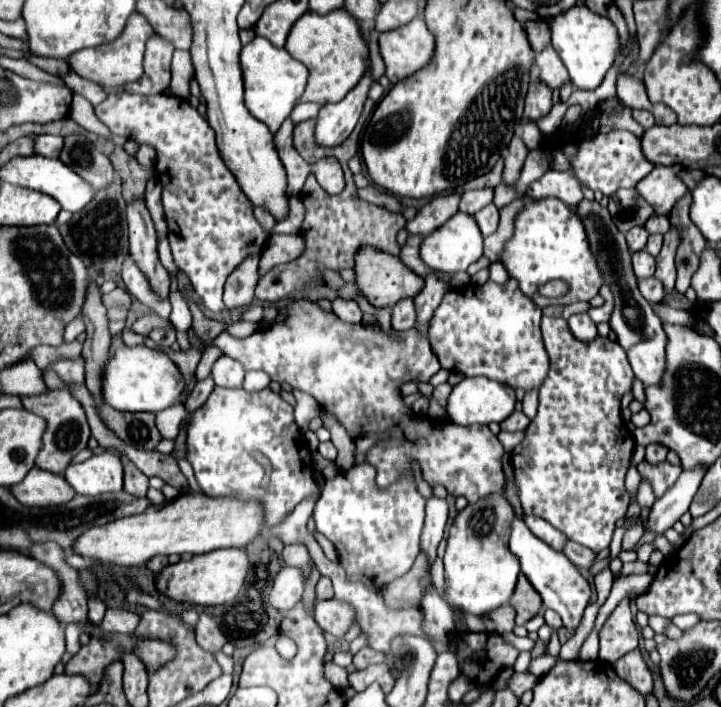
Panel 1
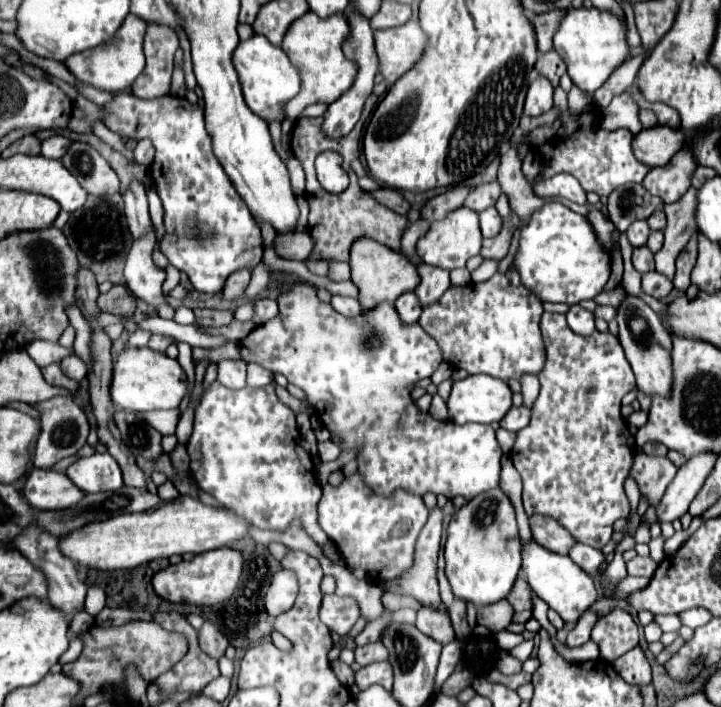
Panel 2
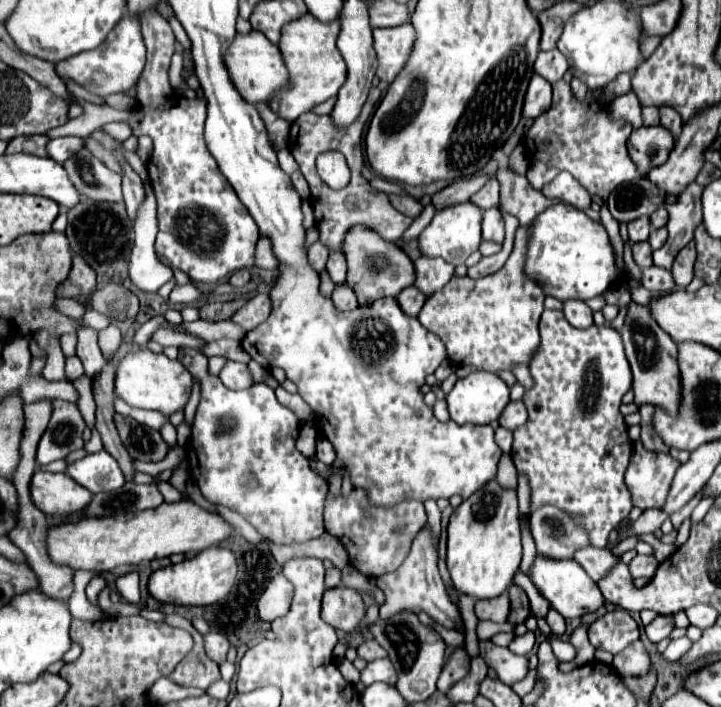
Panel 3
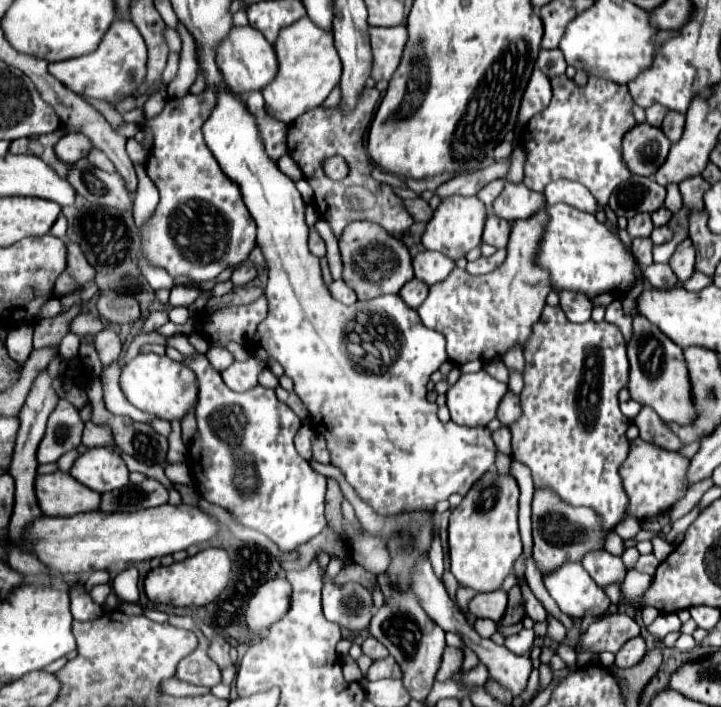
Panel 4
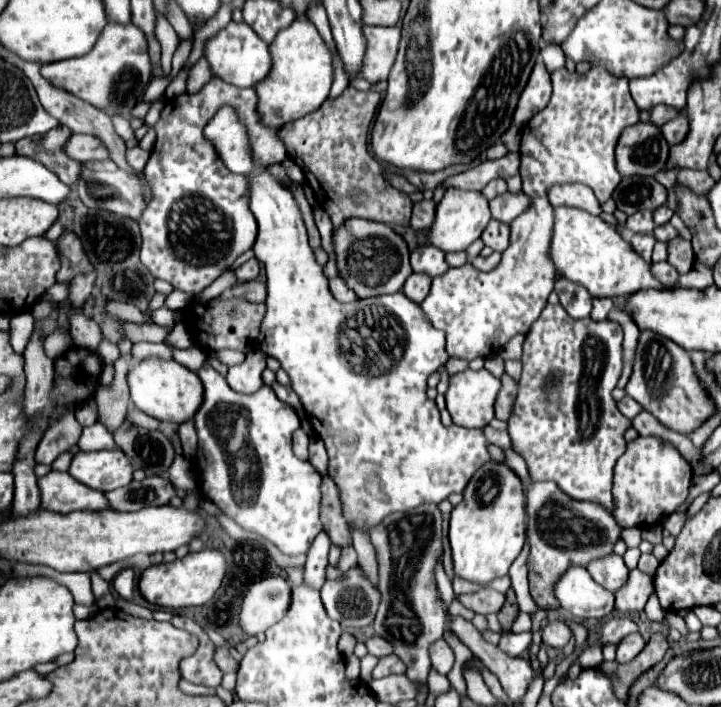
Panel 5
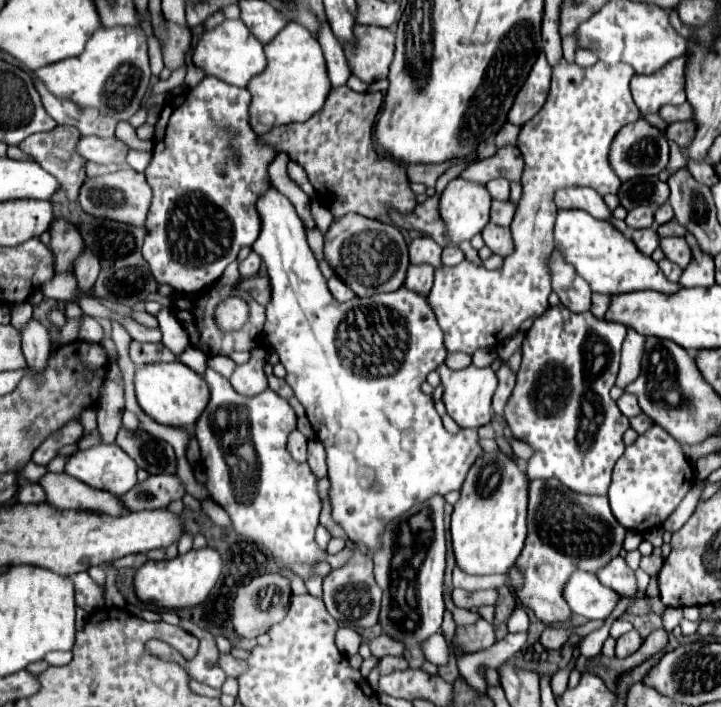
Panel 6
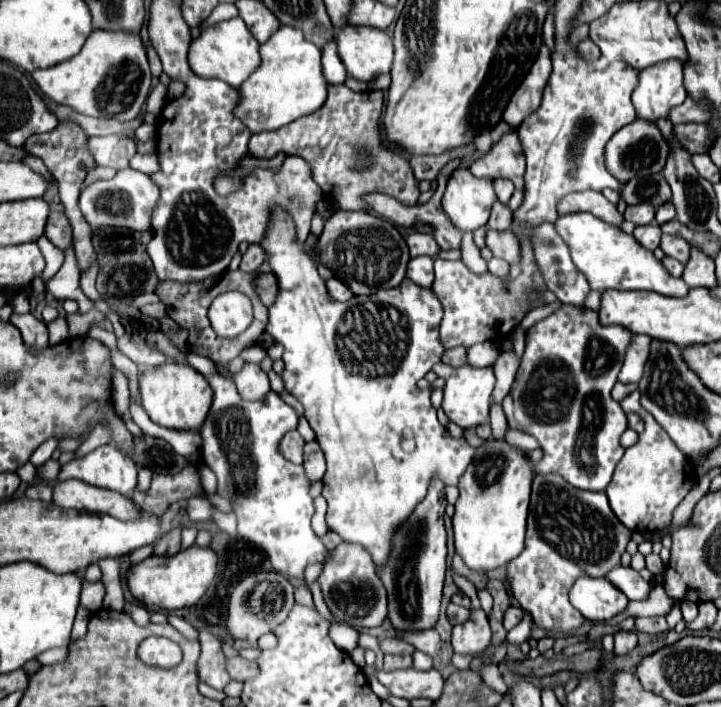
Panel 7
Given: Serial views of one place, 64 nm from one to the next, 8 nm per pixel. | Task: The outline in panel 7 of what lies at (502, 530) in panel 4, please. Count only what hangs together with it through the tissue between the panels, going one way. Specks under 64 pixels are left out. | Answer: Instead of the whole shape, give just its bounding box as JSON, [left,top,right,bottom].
[452,438,534,572]

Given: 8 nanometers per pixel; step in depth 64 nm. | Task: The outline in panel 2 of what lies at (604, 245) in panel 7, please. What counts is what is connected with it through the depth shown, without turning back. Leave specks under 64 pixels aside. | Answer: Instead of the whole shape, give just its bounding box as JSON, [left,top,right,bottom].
[512,202,610,306]

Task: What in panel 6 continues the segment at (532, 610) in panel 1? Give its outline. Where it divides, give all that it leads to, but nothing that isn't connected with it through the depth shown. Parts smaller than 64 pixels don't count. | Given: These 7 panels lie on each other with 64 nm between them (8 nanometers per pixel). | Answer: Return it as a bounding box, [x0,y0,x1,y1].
[494,586,516,640]

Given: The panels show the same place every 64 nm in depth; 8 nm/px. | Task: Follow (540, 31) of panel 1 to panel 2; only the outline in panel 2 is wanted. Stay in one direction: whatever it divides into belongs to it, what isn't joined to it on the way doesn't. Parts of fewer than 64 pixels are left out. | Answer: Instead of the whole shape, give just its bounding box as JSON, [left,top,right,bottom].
[530,10,564,52]

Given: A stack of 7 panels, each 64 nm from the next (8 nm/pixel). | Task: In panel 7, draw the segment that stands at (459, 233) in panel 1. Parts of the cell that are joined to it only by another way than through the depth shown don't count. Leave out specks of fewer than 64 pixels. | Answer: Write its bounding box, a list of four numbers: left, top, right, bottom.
[442,168,496,232]

